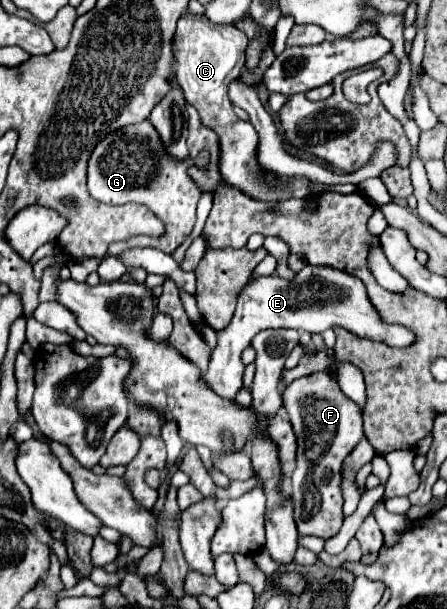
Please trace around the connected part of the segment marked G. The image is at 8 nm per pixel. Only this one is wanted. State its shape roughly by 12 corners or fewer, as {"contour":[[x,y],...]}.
{"contour":[[149,121],[113,131],[89,159],[89,193],[147,205],[161,237],[110,244],[173,253],[195,225],[191,159],[173,161]]}

